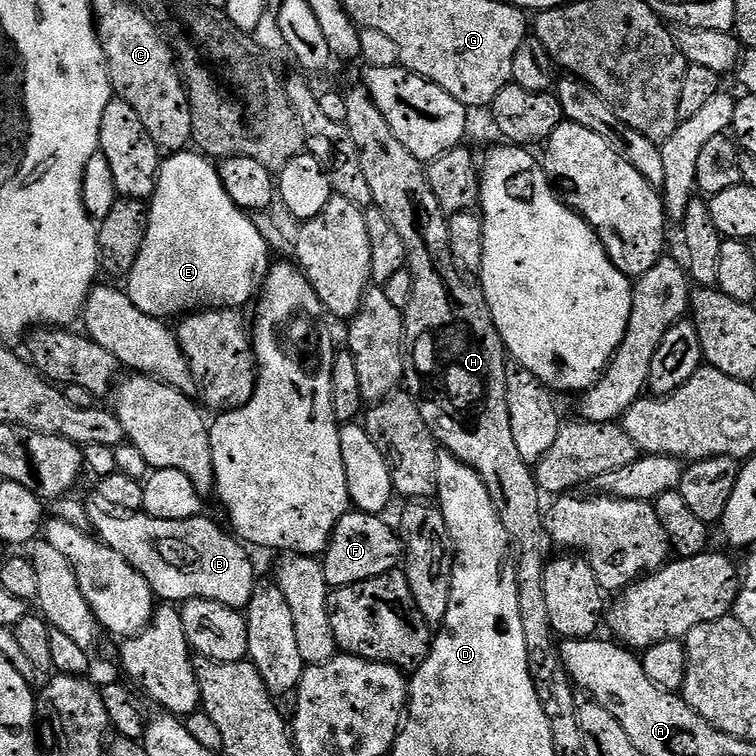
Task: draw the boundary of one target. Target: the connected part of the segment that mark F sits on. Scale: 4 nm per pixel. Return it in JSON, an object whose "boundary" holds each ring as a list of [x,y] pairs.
{"boundary":[[[350,510],[340,519],[328,547],[322,553],[322,563],[329,589],[345,588],[370,578],[393,571],[401,563],[402,545],[395,527],[384,521],[385,517],[370,512]]]}

